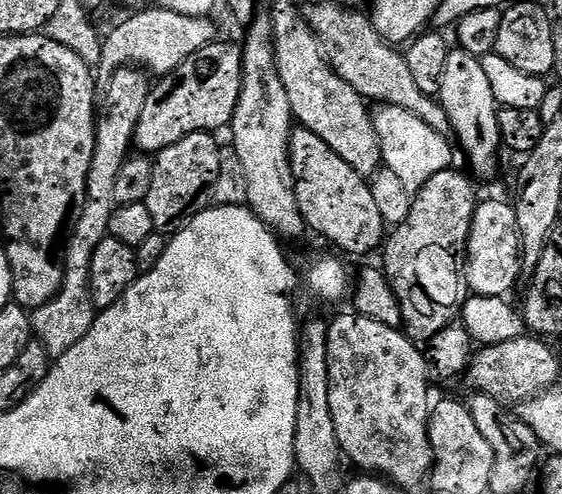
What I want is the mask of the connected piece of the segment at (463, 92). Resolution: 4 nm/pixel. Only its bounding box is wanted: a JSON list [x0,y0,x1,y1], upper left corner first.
[437,50,501,175]

